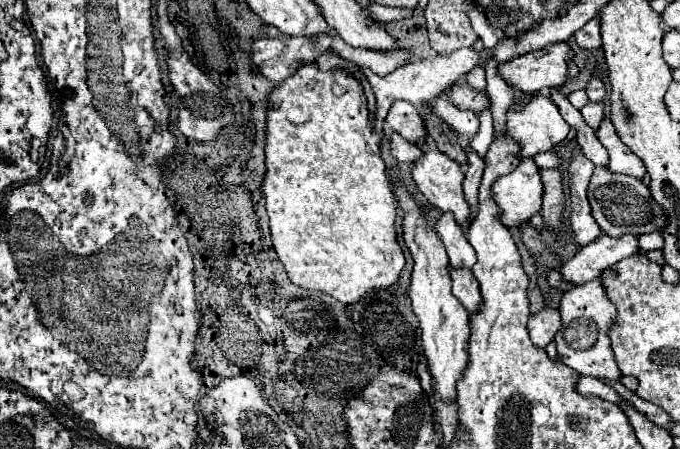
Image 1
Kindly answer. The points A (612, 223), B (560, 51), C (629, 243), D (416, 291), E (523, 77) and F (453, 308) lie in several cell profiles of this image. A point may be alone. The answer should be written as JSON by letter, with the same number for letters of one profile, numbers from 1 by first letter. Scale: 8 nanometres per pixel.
{"A":1,"B":2,"C":3,"D":4,"E":2,"F":4}

